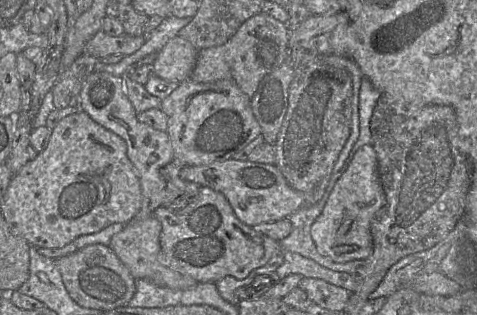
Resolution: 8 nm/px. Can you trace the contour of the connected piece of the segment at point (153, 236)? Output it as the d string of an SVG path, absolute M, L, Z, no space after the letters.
M154 216L143 221L132 220L124 224L124 228L120 232L113 235L109 247L136 280L147 279L159 286L185 291L198 282L160 263L158 255L160 253L161 230L161 223Z

